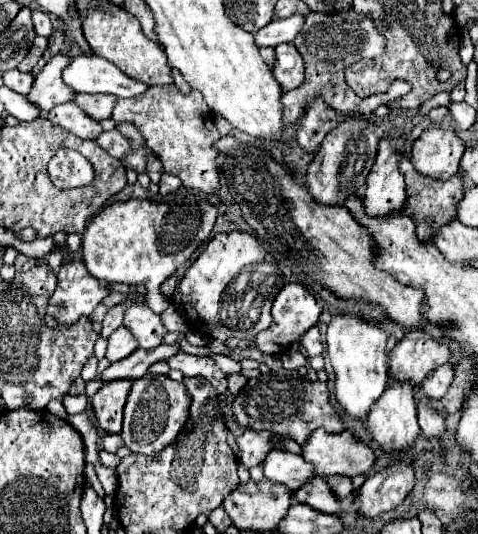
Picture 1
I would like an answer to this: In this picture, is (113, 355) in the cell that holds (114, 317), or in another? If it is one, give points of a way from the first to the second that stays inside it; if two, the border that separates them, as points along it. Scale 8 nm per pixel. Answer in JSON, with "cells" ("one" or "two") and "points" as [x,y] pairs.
{"cells":"two","points":[[107,340],[110,338],[110,335],[113,335],[113,332],[117,331],[118,327],[121,327],[123,324]]}

